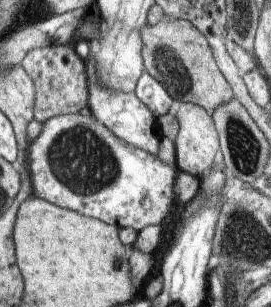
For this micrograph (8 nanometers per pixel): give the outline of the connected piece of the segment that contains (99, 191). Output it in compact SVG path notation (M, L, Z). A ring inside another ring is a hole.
M67 114L53 116L42 122L39 135L29 144L27 163L35 197L63 209L78 211L119 229L131 228L138 232L147 226L159 226L171 213L178 170L169 167L157 156L119 139L93 115Z

